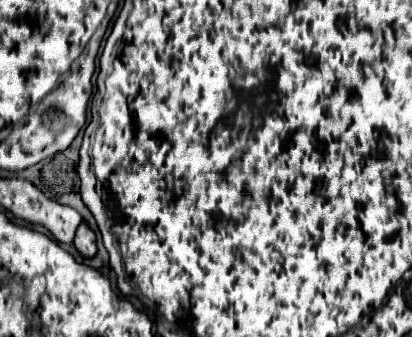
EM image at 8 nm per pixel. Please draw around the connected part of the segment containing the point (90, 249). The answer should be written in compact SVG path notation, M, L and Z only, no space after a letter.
M84 220L78 226L76 238L74 238L74 246L78 248L80 254L84 254L88 258L92 258L96 254L96 236L94 236L94 232L90 230L90 226Z

